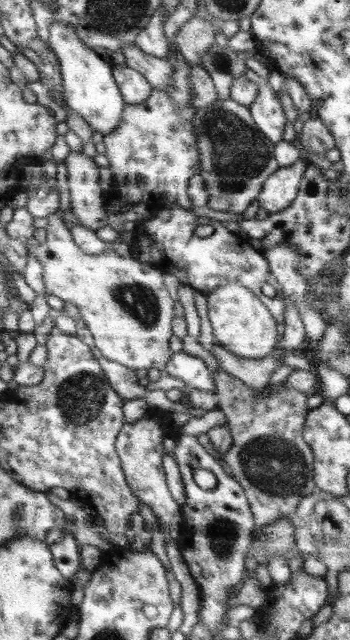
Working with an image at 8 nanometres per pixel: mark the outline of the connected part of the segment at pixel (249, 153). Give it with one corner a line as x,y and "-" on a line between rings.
217,99
193,115
193,130
200,155
200,175
209,193
208,207
242,214
257,199
265,181
280,169
274,157
275,144
255,125
251,111
234,99

